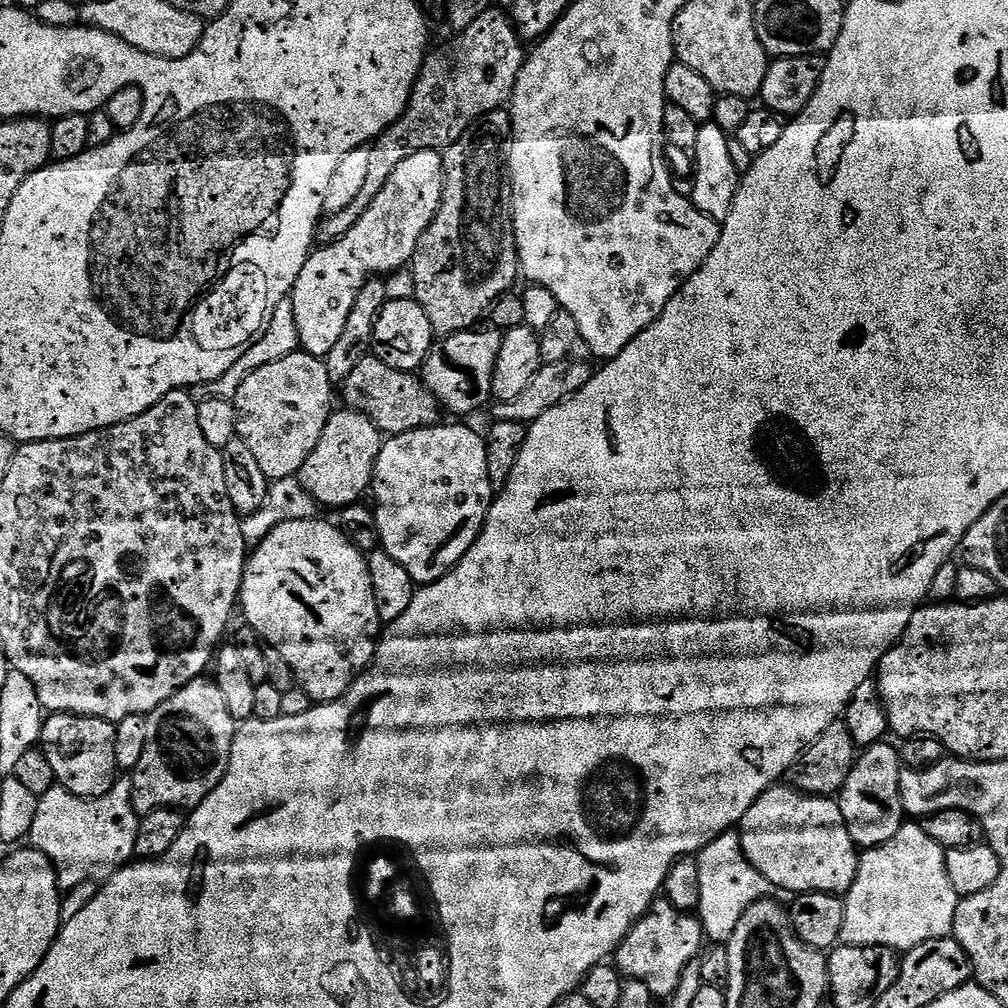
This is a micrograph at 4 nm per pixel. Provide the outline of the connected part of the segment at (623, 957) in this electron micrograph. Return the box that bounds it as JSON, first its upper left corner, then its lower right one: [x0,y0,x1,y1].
[614,898,705,998]

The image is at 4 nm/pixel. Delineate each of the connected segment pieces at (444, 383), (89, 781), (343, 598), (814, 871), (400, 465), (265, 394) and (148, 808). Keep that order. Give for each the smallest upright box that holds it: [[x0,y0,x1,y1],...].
[[424,326,504,418],[40,712,118,800],[238,518,382,704],[739,786,860,894],[371,422,494,586],[234,350,334,482],[130,678,238,816]]

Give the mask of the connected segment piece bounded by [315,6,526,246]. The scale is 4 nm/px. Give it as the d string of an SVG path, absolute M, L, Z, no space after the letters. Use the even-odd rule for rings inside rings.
M491 6L464 32L457 32L444 44L444 48L429 51L420 67L420 76L408 99L408 105L398 120L377 136L371 147L370 167L366 186L358 198L333 216L325 215L316 230L315 243L323 246L342 239L370 210L374 198L382 194L382 186L390 182L390 174L398 165L406 162L410 154L422 150L443 150L449 148L478 118L494 110L504 108L511 101L512 91L518 82L518 74L526 59L526 48L516 32L508 13ZM524 47L524 48L523 48Z

